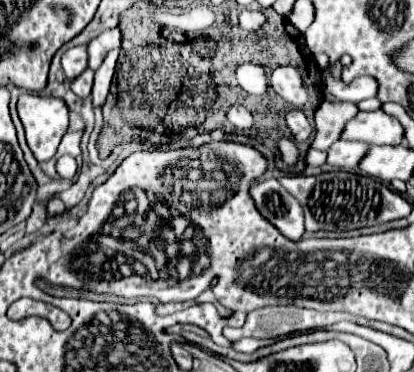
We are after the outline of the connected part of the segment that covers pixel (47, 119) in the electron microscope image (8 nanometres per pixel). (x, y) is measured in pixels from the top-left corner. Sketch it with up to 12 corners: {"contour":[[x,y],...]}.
{"contour":[[63,99],[17,101],[27,145],[49,161],[69,127]]}

